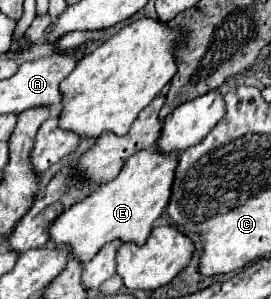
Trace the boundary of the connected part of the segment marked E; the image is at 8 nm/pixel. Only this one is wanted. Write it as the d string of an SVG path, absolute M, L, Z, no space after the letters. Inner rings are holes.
M148 149L134 153L114 181L100 185L92 195L78 201L70 209L64 209L64 213L50 227L50 241L54 245L68 245L72 257L80 263L88 263L110 241L144 245L152 231L152 223L168 205L176 161L178 155L162 155L158 151L150 153Z

